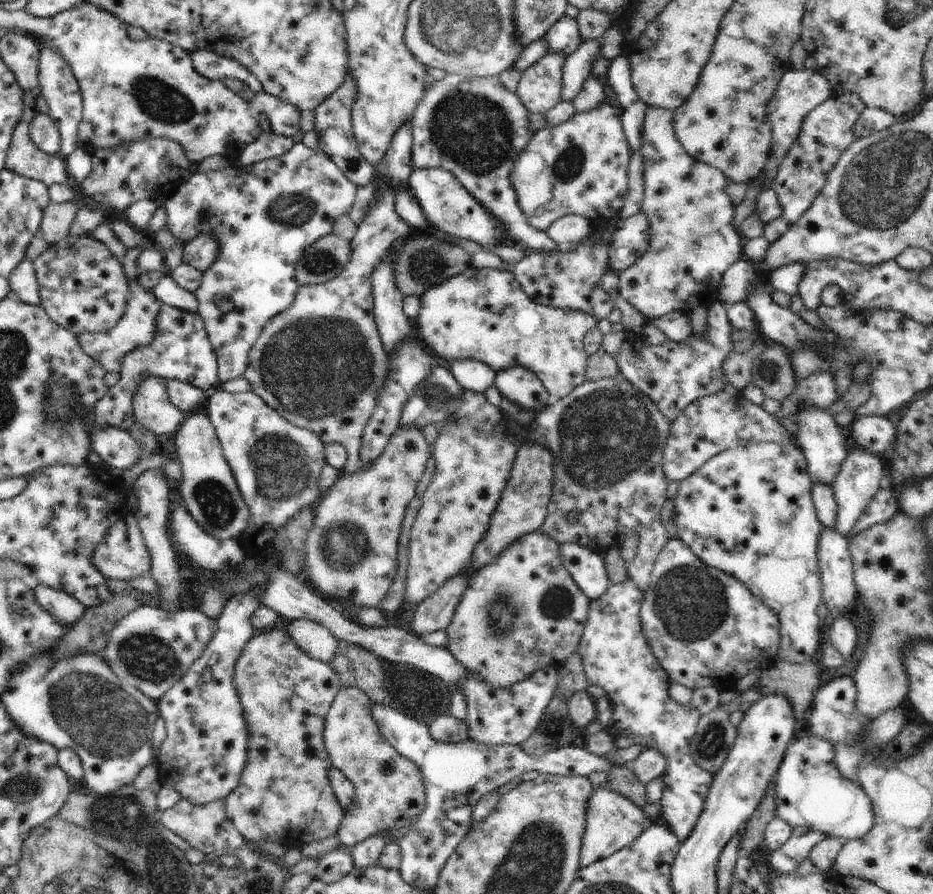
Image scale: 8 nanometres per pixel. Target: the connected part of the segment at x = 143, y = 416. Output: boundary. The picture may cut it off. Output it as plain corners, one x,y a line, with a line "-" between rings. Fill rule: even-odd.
162,376
144,378
133,398
133,422
140,423
154,434
177,432
189,417
178,410
166,392
166,380

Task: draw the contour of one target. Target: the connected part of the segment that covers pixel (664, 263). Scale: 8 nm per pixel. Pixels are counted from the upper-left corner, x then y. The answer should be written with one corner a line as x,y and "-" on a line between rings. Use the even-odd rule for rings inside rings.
648,106
646,114
644,114
644,122
642,122
642,158
644,158
644,198
642,201
641,211
646,214
648,218
648,224
650,224
650,242
646,252
638,258
638,262
634,262
634,266
630,266
619,274
619,292
626,300
629,302
639,313
644,315
648,321
654,320
654,318
662,318
662,316
668,316
673,312
679,312
684,314
689,314
695,308
699,306
704,306
710,308
713,301
718,300
719,294
719,284
722,275
726,272
727,268
730,268
732,264
743,258
743,243
744,238
741,236
739,230
734,228
734,215
735,206
730,200
728,193
726,192
726,187
728,186
728,180
726,175
722,170
710,166
704,162
698,162
698,159
692,158
678,138
676,138
676,133
674,130
674,112
670,109

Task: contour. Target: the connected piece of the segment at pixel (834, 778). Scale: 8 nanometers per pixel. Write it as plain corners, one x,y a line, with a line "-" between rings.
803,732
786,749
784,758
773,778
776,784
776,817
783,818
792,827
812,828
828,837
843,837
845,841
862,838
874,822
871,800
857,781
848,780
838,770
835,747
823,738

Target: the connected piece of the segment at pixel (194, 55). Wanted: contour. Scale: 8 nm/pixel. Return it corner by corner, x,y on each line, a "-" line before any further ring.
204,46
190,52
190,58
192,58
194,68
210,80
221,81
222,78
228,76
228,78
237,78
240,82
244,82
255,94
264,91
258,78
250,70
244,68
242,62
238,62
234,58
228,58
224,54
216,54
212,50
206,50

